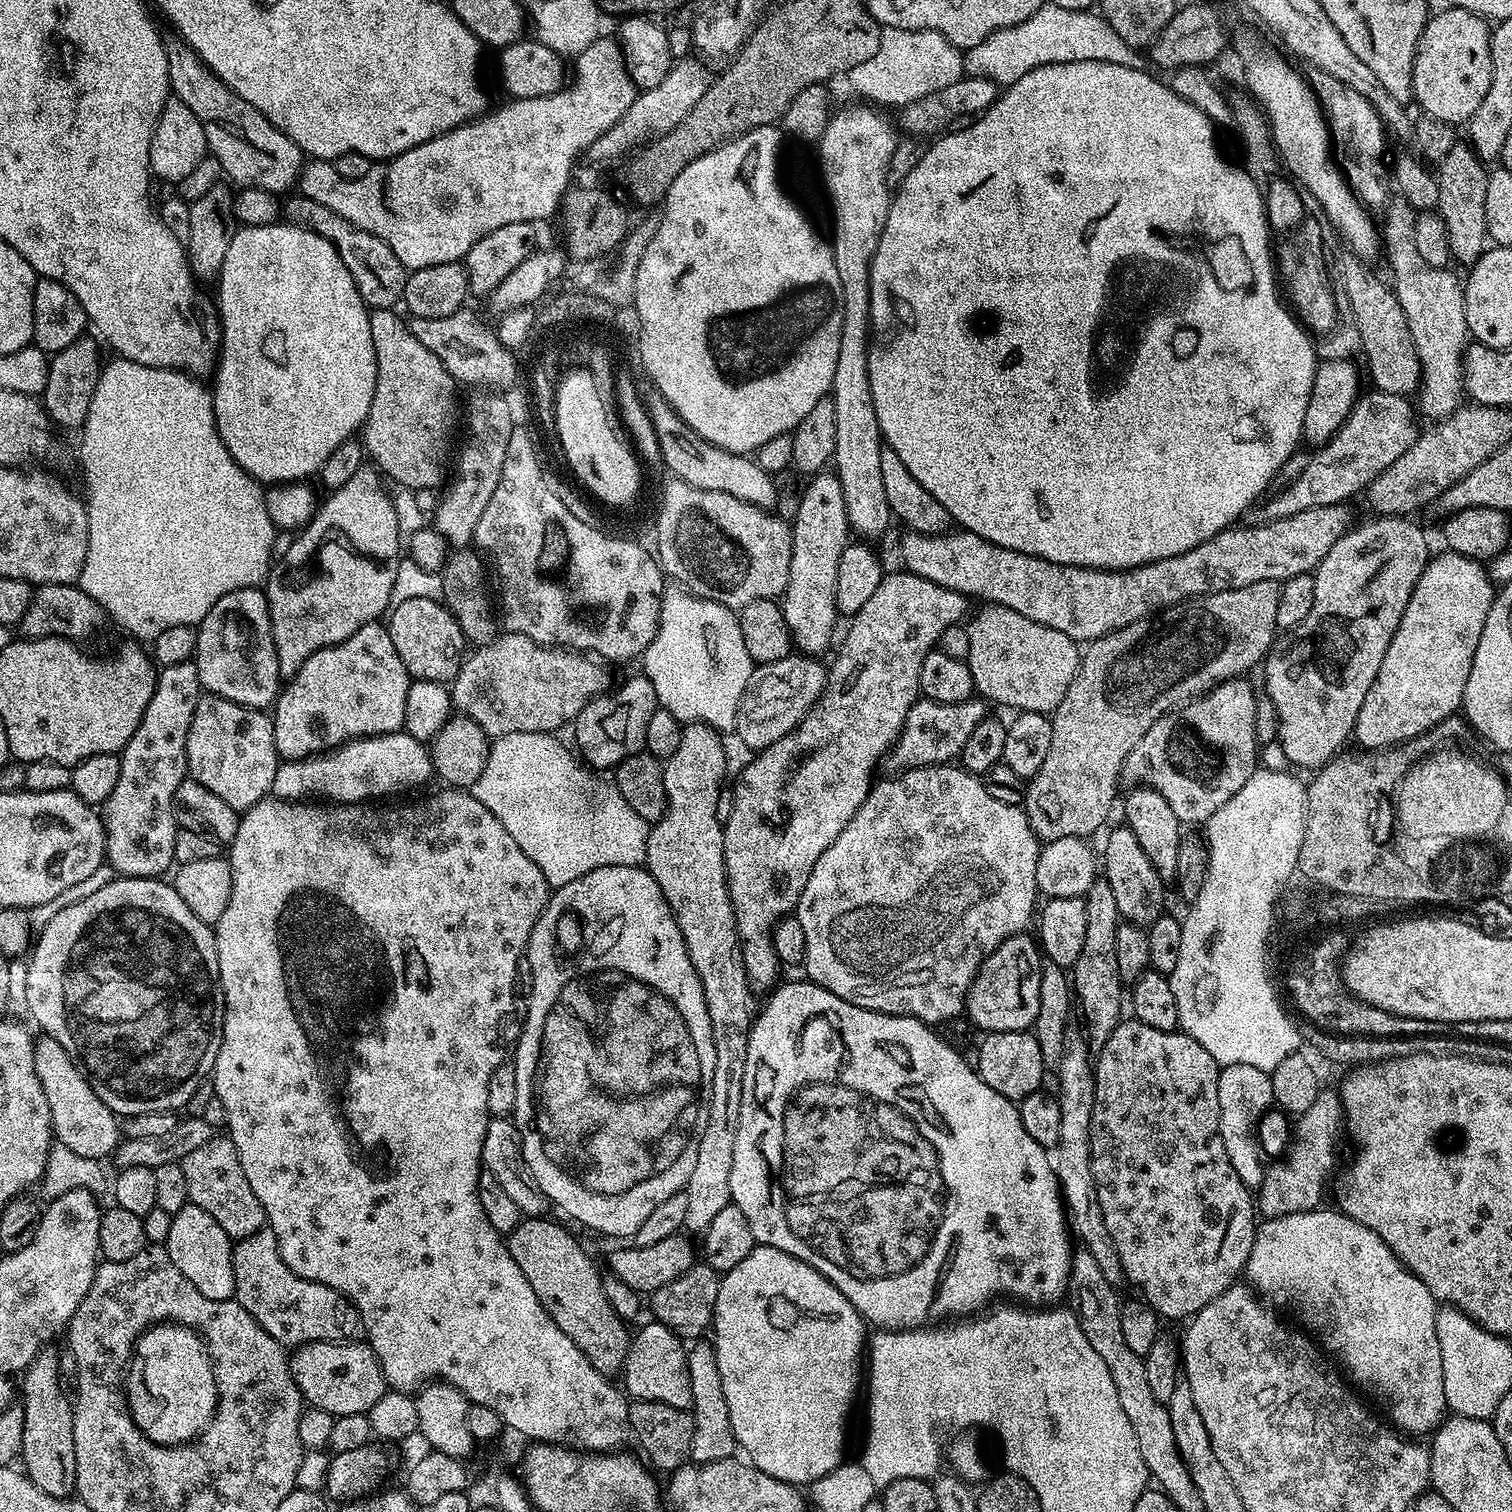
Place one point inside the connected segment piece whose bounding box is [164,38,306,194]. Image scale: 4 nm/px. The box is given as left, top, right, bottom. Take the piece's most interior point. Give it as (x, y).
(253, 153)

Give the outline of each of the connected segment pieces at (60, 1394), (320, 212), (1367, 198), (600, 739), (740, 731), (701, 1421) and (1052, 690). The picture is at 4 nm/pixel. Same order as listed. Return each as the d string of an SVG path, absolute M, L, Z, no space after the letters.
M46 1346L35 1358L30 1362L30 1366L24 1369L22 1379L24 1379L24 1397L22 1403L24 1405L24 1429L22 1430L22 1446L20 1447L19 1459L24 1460L22 1471L28 1477L30 1482L34 1482L34 1486L38 1486L38 1490L42 1490L51 1496L68 1498L75 1493L76 1490L76 1463L74 1462L74 1418L72 1417L73 1401L64 1397L64 1388L60 1385L60 1356L55 1352L55 1347Z
M299 194L292 195L287 197L288 201L286 199L283 201L283 219L287 223L326 238L326 242L330 242L334 250L338 250L342 262L346 262L346 270L350 270L350 278L354 278L354 286L358 286L358 294L369 309L395 309L403 301L404 287L410 273L402 262L398 262L398 254L394 254L394 250L390 250L390 246L386 246L382 238L346 222L342 214L334 214L334 210L314 202L314 198L306 198Z
M1313 71L1311 75L1312 91L1316 93L1316 99L1320 101L1320 108L1324 111L1324 119L1328 121L1334 159L1339 164L1344 179L1365 208L1383 209L1390 199L1390 168L1386 160L1384 164L1386 129L1376 107L1366 102L1366 98L1362 98L1358 90L1338 82L1338 78L1330 78L1330 74Z
M643 674L632 676L621 688L615 688L595 696L574 721L575 747L578 752L580 747L583 763L592 770L615 770L626 758L645 751L646 725L658 707L654 686Z
M790 654L778 662L761 664L755 669L752 683L744 691L744 697L740 700L740 705L736 711L735 735L740 735L740 740L751 750L768 748L780 738L790 734L802 723L808 712L815 706L816 701L824 695L826 687L826 668L820 665L819 659L807 654Z
M701 1338L687 1349L690 1370L690 1394L694 1418L694 1442L690 1442L690 1457L696 1464L709 1464L735 1457L738 1445L734 1426L730 1426L730 1409L726 1407L726 1393L722 1390L722 1374L718 1370L716 1349L707 1339Z
M988 604L981 608L984 609L976 617L973 615L966 624L970 634L970 654L966 663L972 675L973 689L985 701L993 705L1005 704L1008 708L1016 708L1012 710L1017 713L1055 712L1058 702L1066 698L1066 690L1070 690L1070 682L1074 682L1076 671L1080 668L1082 652L1077 641L1062 634L1062 630L1050 630L1050 626L1033 622L1032 619L1026 618L1026 614L1018 614L1018 610L1010 610L1001 604Z

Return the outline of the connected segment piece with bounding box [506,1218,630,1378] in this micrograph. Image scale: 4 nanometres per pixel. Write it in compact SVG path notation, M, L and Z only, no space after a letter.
M521 1219L520 1225L513 1232L507 1233L506 1243L510 1250L510 1258L514 1258L514 1262L518 1262L518 1270L522 1270L522 1274L526 1274L526 1282L530 1282L530 1290L534 1290L538 1302L542 1302L546 1314L550 1314L550 1318L554 1318L558 1330L562 1330L562 1334L566 1334L566 1338L570 1338L570 1342L574 1342L574 1346L578 1346L578 1350L582 1350L582 1354L586 1354L586 1358L590 1362L590 1366L594 1366L594 1370L598 1370L603 1376L615 1377L615 1372L617 1375L623 1369L624 1359L628 1353L629 1325L622 1318L618 1318L618 1314L614 1314L614 1306L610 1306L610 1302L606 1302L602 1272L596 1269L596 1264L588 1257L587 1250L560 1225L548 1219Z

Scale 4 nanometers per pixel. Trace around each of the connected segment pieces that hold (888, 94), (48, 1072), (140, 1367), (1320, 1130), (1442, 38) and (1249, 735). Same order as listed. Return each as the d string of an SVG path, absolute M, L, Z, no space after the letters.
M881 27L880 45L875 54L866 58L862 66L846 73L846 81L857 92L859 99L876 106L889 104L893 110L904 108L934 90L943 90L950 82L958 82L965 75L961 49L955 48L942 34L930 30L902 30Z
M41 1035L35 1041L35 1070L42 1082L42 1094L46 1094L46 1103L50 1106L55 1143L66 1146L83 1158L100 1162L104 1160L103 1156L109 1157L122 1139L117 1113L112 1112L98 1094L94 1094L90 1082L86 1082L78 1066L74 1066L70 1054L66 1054L54 1038Z
M156 1324L139 1337L125 1371L125 1395L137 1426L156 1444L175 1447L188 1443L212 1421L217 1386L203 1339L189 1325Z
M1322 1090L1318 1098L1314 1098L1314 1106L1295 1117L1294 1135L1286 1155L1269 1163L1264 1169L1264 1177L1258 1189L1258 1212L1261 1217L1312 1212L1321 1207L1324 1187L1327 1184L1329 1187L1330 1177L1333 1175L1336 1139L1340 1132L1342 1136L1345 1124L1344 1105L1340 1103L1340 1094L1336 1090Z
M1451 6L1445 7L1445 12L1440 12L1431 17L1428 25L1422 30L1420 41L1418 42L1418 50L1414 58L1414 78L1412 79L1412 94L1415 103L1420 103L1420 112L1425 116L1433 116L1436 120L1441 120L1453 126L1460 126L1467 122L1473 114L1478 110L1478 106L1482 106L1482 98L1486 98L1486 90L1490 90L1490 82L1492 81L1492 37L1490 35L1489 21L1483 16L1476 16L1472 12L1467 12L1461 8Z
M1237 678L1219 684L1211 692L1195 697L1158 718L1142 742L1130 750L1124 763L1123 783L1147 786L1166 798L1181 825L1203 825L1250 778L1258 767L1262 745L1256 740L1257 689Z

